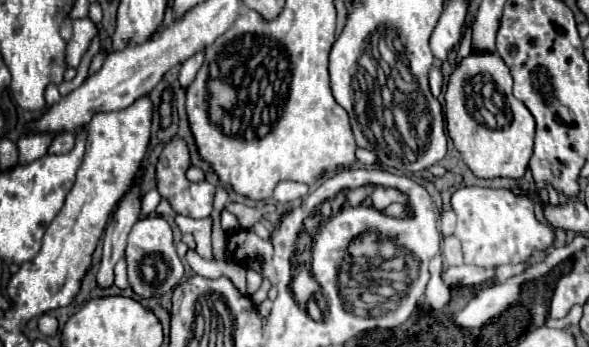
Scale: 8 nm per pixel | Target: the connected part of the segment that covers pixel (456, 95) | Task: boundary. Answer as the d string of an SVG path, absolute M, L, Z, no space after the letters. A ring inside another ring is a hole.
M470 53L458 69L454 69L448 89L446 89L446 123L448 123L448 135L454 141L454 147L462 153L464 163L470 167L470 171L476 177L484 179L494 179L494 177L512 177L520 179L526 173L528 161L532 157L532 147L534 147L534 117L526 109L526 105L518 99L512 97L512 75L506 63L500 59L496 53ZM476 75L490 75L490 79L498 79L498 93L504 97L504 103L509 107L512 117L506 127L500 129L490 129L486 125L480 125L472 119L472 115L466 111L466 101L464 101L464 91L462 87L466 85L468 79Z

